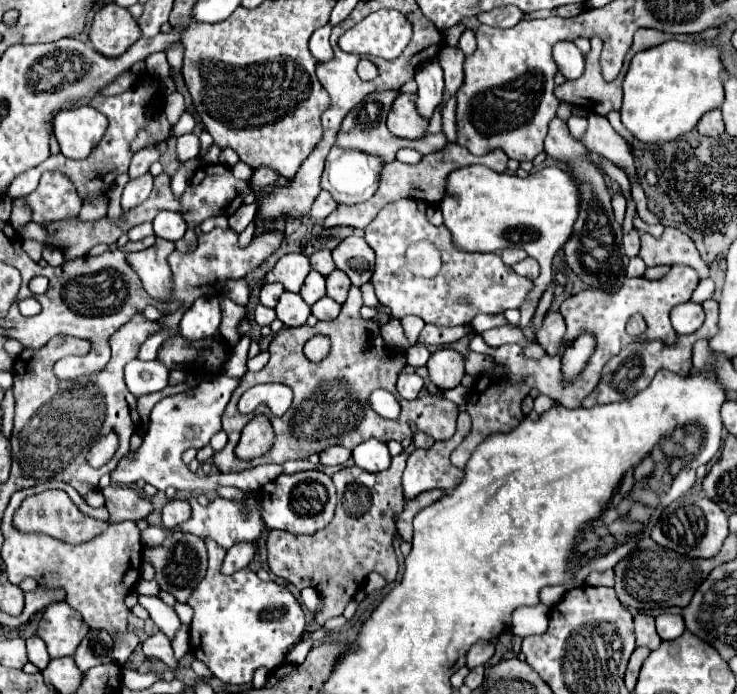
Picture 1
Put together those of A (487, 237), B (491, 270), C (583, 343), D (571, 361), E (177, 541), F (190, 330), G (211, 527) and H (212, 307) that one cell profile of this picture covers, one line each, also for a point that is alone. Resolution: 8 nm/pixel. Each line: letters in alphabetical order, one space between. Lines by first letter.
A
B
C D
E
F H
G

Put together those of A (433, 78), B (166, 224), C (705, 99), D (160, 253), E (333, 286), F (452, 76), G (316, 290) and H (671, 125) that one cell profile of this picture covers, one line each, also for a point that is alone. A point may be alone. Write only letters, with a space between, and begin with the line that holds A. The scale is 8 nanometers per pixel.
A
B
C H
D
E
F
G

